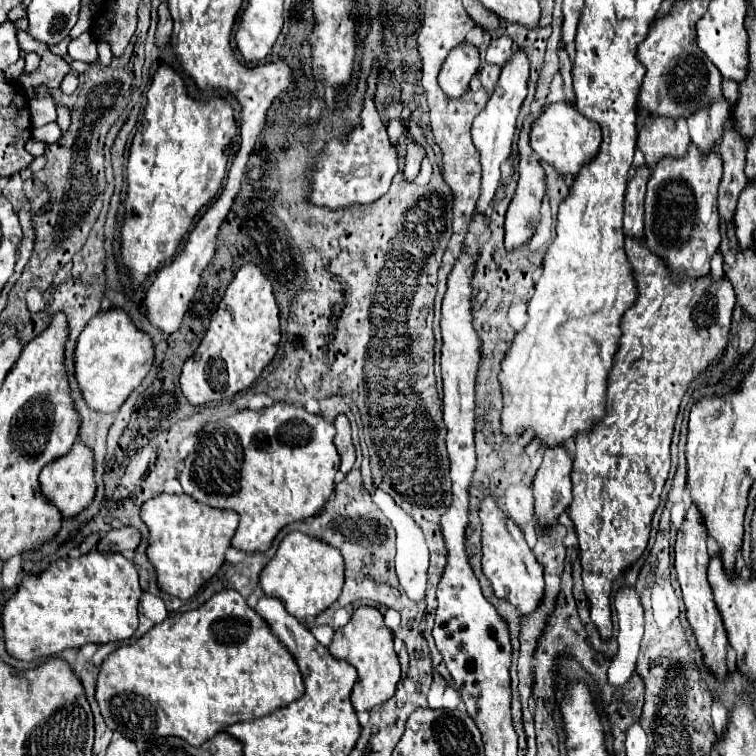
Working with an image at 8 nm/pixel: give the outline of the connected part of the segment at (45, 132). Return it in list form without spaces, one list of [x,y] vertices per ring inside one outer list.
[[[51,122],[51,124],[41,126],[41,128],[33,128],[33,138],[43,140],[43,142],[47,142],[47,144],[59,140],[59,136],[61,136],[61,128],[59,128],[57,122]]]

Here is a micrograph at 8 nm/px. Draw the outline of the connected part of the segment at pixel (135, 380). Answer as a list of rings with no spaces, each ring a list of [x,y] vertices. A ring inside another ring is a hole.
[[[109,308],[105,314],[97,314],[95,318],[91,318],[91,322],[79,334],[79,340],[75,346],[75,380],[85,398],[85,404],[93,412],[101,412],[101,414],[117,412],[121,408],[121,404],[127,400],[127,396],[143,382],[151,364],[153,364],[151,338],[147,334],[139,332],[135,328],[135,324],[129,320],[129,316],[119,308]]]

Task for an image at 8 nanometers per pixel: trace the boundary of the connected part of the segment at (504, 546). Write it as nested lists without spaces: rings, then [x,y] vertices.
[[[489,496],[481,504],[481,522],[483,522],[483,574],[489,578],[493,592],[497,598],[507,598],[521,616],[529,616],[539,610],[545,594],[545,580],[543,580],[543,566],[537,562],[535,554],[525,542],[521,528],[505,518],[497,502]]]

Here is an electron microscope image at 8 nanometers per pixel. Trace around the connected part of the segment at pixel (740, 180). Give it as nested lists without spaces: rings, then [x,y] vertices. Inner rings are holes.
[[[727,126],[727,134],[723,134],[723,142],[719,144],[719,154],[723,160],[723,180],[719,186],[719,218],[725,224],[733,222],[739,194],[747,186],[747,178],[743,174],[745,150],[747,142],[739,142],[739,138],[735,138],[735,130]]]

